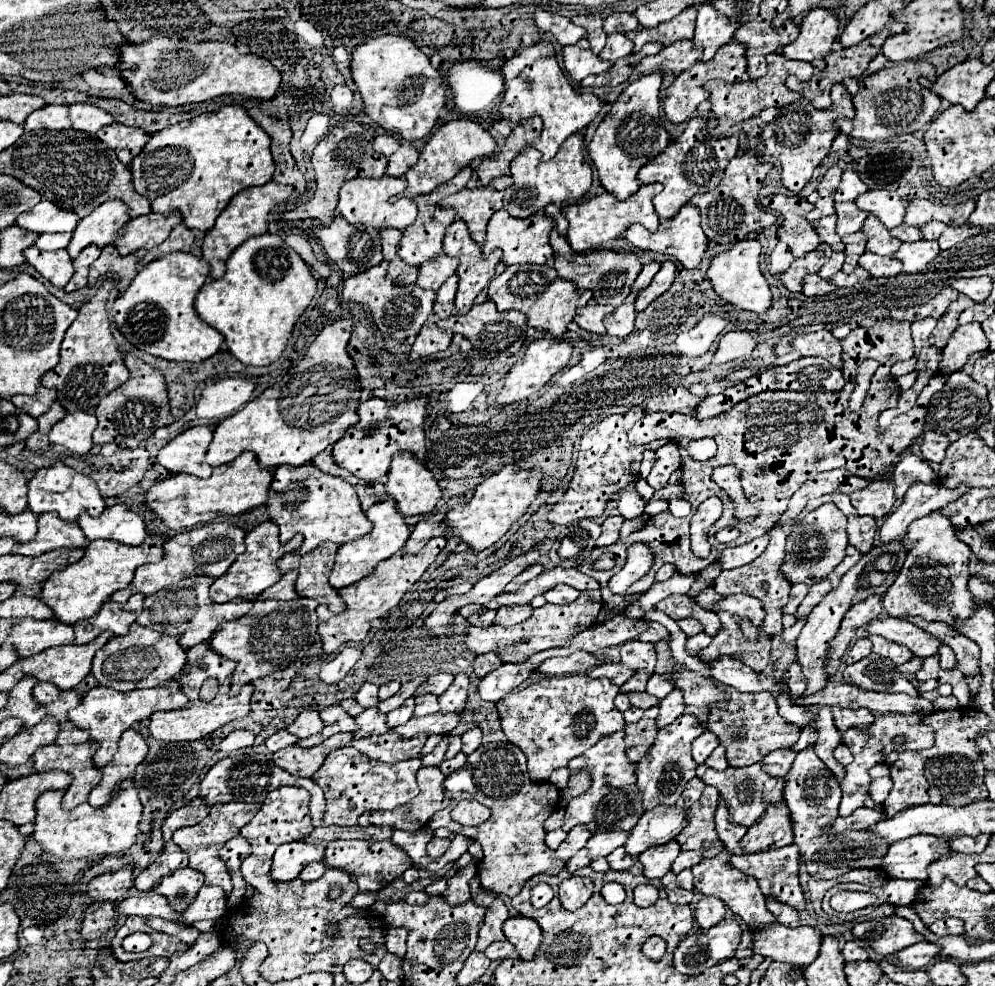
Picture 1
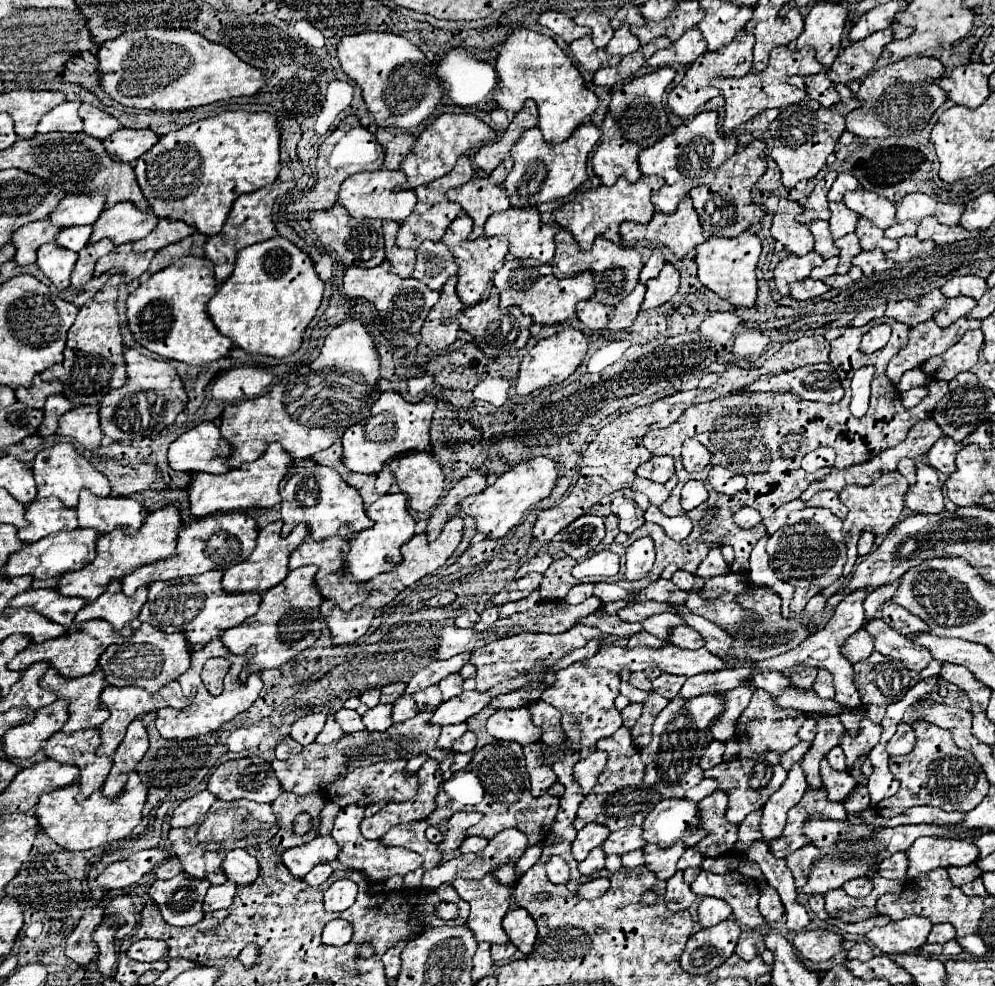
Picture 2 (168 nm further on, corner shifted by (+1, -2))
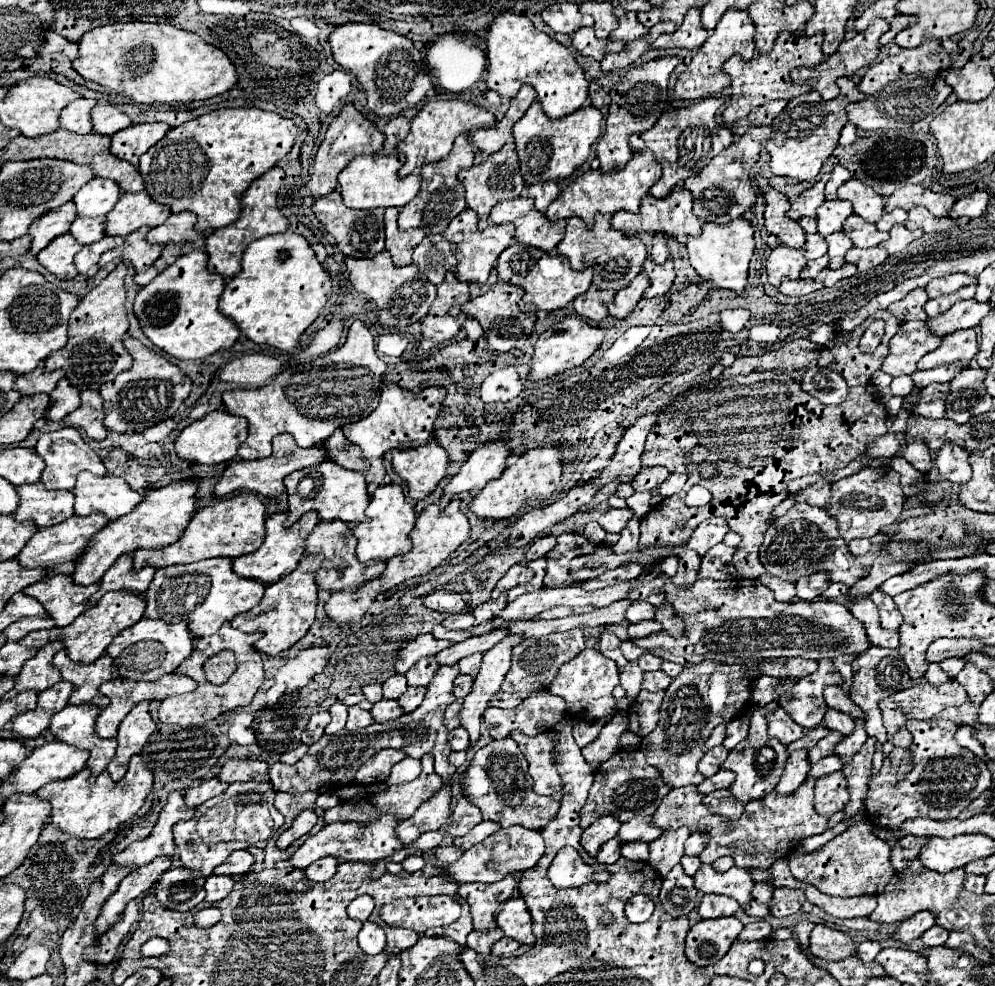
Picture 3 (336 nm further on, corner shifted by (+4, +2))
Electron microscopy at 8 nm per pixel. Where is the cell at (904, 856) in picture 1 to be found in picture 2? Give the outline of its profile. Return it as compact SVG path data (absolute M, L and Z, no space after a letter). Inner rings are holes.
M919 837L909 849L907 849L907 857L909 857L909 871L907 877L913 879L919 873L927 873L931 869L937 867L963 867L963 865L971 865L977 861L979 857L979 849L969 841L969 839L947 839L947 837Z

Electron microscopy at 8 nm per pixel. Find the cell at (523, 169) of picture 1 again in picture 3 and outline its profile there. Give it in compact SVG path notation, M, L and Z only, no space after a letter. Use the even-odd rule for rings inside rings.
M536 101L524 117L514 125L514 143L518 151L518 163L520 173L524 177L524 185L530 187L534 183L546 183L546 181L562 181L570 177L590 155L592 143L596 143L600 135L600 121L602 113L588 105L580 111L560 117L556 121L548 121L540 103Z

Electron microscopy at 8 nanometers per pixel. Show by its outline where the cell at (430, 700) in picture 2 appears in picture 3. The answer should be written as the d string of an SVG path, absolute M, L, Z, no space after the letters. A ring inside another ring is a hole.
M434 657L420 659L420 663L416 663L416 665L406 673L408 685L412 685L412 687L428 687L428 685L432 683L436 671L438 671L438 667L436 667Z

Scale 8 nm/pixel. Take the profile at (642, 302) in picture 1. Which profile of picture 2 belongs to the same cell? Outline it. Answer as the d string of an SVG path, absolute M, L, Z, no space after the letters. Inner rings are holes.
M665 263L659 277L647 281L647 293L641 309L653 309L667 303L677 293L677 289L679 289L679 271L671 263Z

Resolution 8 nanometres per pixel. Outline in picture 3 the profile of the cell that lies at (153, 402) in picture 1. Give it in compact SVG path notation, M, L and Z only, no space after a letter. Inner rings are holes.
M126 337L124 347L132 355L132 367L118 375L112 383L100 387L104 399L104 427L118 433L136 433L170 419L192 391L192 381L176 365L160 353L144 347L138 339Z

